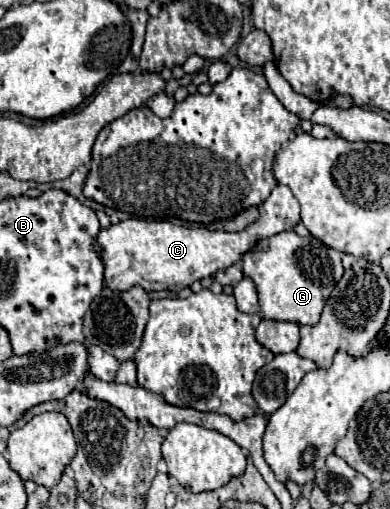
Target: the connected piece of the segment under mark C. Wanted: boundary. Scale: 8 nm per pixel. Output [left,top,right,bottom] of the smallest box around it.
[96,185,300,293]

